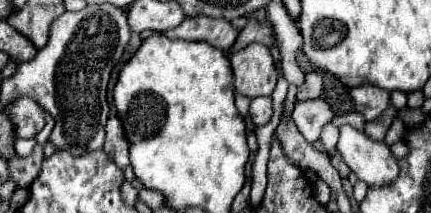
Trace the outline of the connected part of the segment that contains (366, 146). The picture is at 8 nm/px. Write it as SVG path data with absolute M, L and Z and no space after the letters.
M351 126L339 128L337 152L351 168L351 172L367 186L385 184L397 178L397 160L385 142L367 138Z

